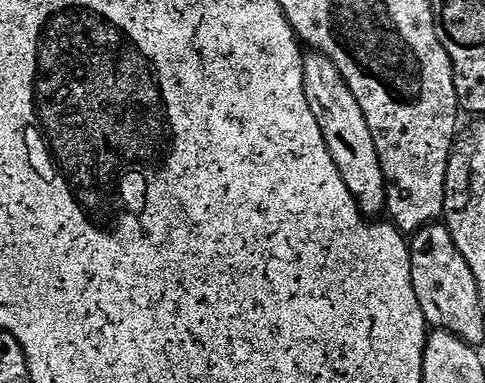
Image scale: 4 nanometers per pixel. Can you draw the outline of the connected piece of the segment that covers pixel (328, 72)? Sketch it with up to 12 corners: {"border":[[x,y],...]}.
{"border":[[303,57],[309,110],[364,216],[387,180],[353,90],[329,57]]}

